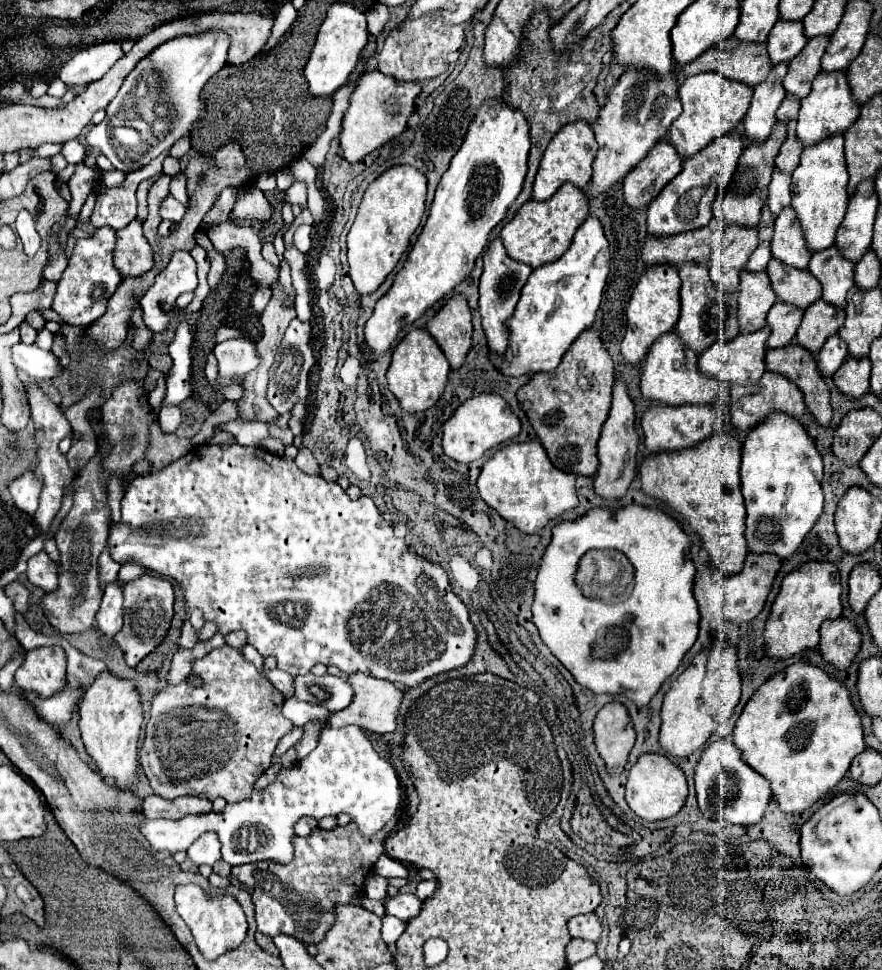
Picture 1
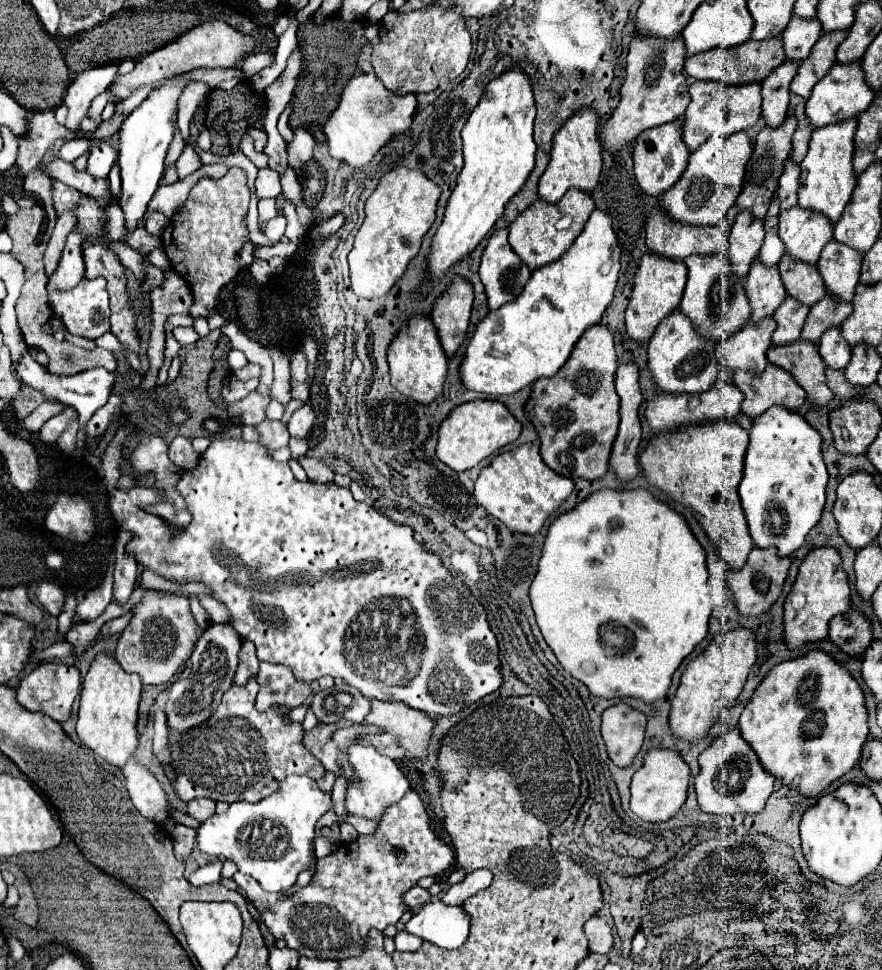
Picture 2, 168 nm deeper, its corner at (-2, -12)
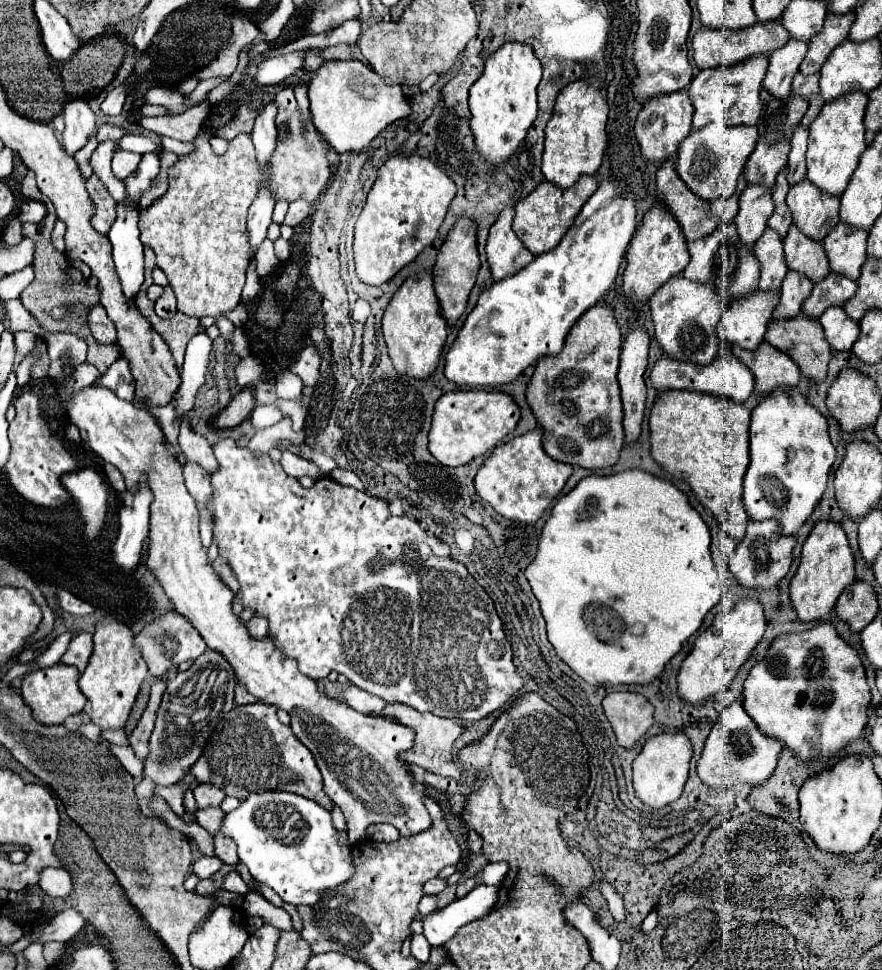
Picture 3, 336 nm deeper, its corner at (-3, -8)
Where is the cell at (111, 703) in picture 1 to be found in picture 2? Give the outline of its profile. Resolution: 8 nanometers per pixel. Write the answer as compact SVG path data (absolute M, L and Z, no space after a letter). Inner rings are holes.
M101 654L91 664L81 692L79 718L77 718L77 736L79 740L99 758L115 768L123 768L129 758L135 756L139 734L139 698L141 698L141 682L137 674L127 674L119 662L111 656Z

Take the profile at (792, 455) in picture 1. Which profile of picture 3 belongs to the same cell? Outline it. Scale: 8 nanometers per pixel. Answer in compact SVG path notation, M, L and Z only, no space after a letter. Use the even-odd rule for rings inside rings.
M796 388L772 390L752 410L750 422L750 466L744 476L744 508L750 518L778 518L784 534L796 534L810 518L820 496L826 490L828 470L834 464L836 450L828 436L828 420Z

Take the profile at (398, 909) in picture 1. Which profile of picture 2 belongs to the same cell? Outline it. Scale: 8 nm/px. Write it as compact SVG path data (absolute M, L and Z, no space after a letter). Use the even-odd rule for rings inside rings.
M435 900L423 904L405 924L405 930L439 948L455 950L467 940L469 918L461 906L447 906Z

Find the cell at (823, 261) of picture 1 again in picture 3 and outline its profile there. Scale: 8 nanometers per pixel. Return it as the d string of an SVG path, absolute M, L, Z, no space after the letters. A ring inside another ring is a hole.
M838 222L824 238L824 248L830 260L830 270L858 280L866 260L866 230L857 230Z

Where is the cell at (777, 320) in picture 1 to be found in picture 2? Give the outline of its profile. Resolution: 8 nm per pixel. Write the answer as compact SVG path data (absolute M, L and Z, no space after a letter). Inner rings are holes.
M787 298L773 314L773 320L777 322L777 330L773 334L771 346L785 346L799 340L807 314L809 314L807 306L803 306L801 302L795 302L793 298Z

